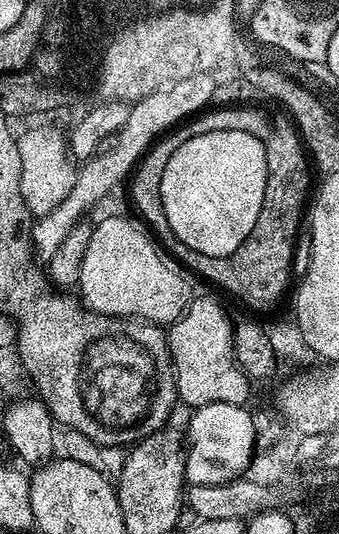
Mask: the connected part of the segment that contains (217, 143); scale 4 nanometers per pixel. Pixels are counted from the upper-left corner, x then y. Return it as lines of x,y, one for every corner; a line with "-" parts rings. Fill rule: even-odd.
210,131
209,134
194,135
173,151
166,163
166,171
162,171
162,207
166,211
166,223
170,223
170,231
174,231
174,235
179,241
186,243
186,247
194,247
194,251
202,251
202,255
207,257
225,257
243,246
250,231
254,231
254,223
258,221
258,211
262,211
262,199
265,195
266,151
264,143
261,138
246,131

